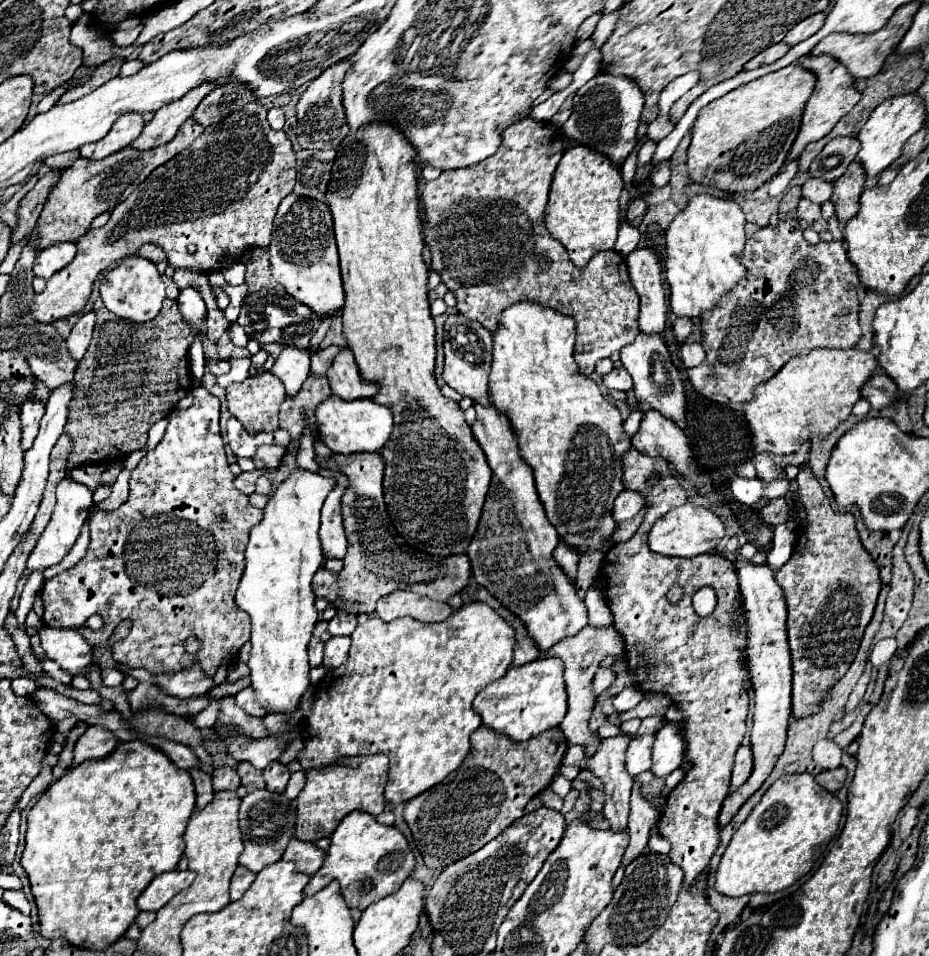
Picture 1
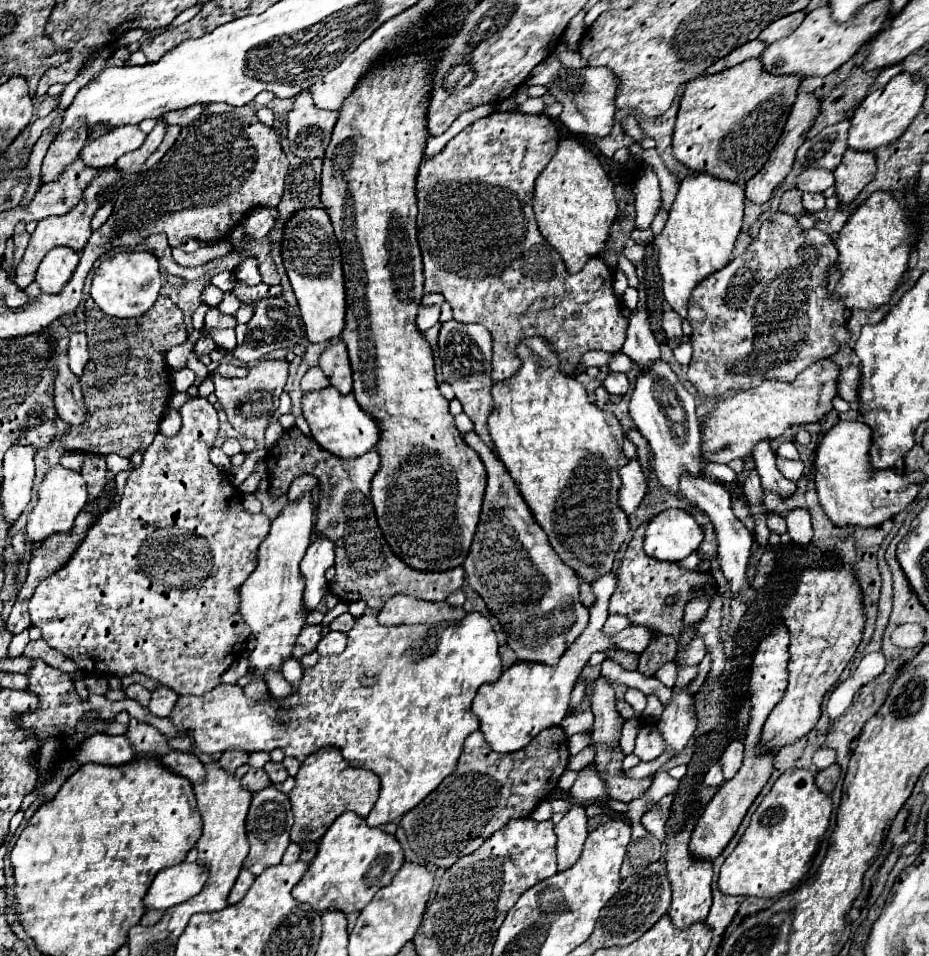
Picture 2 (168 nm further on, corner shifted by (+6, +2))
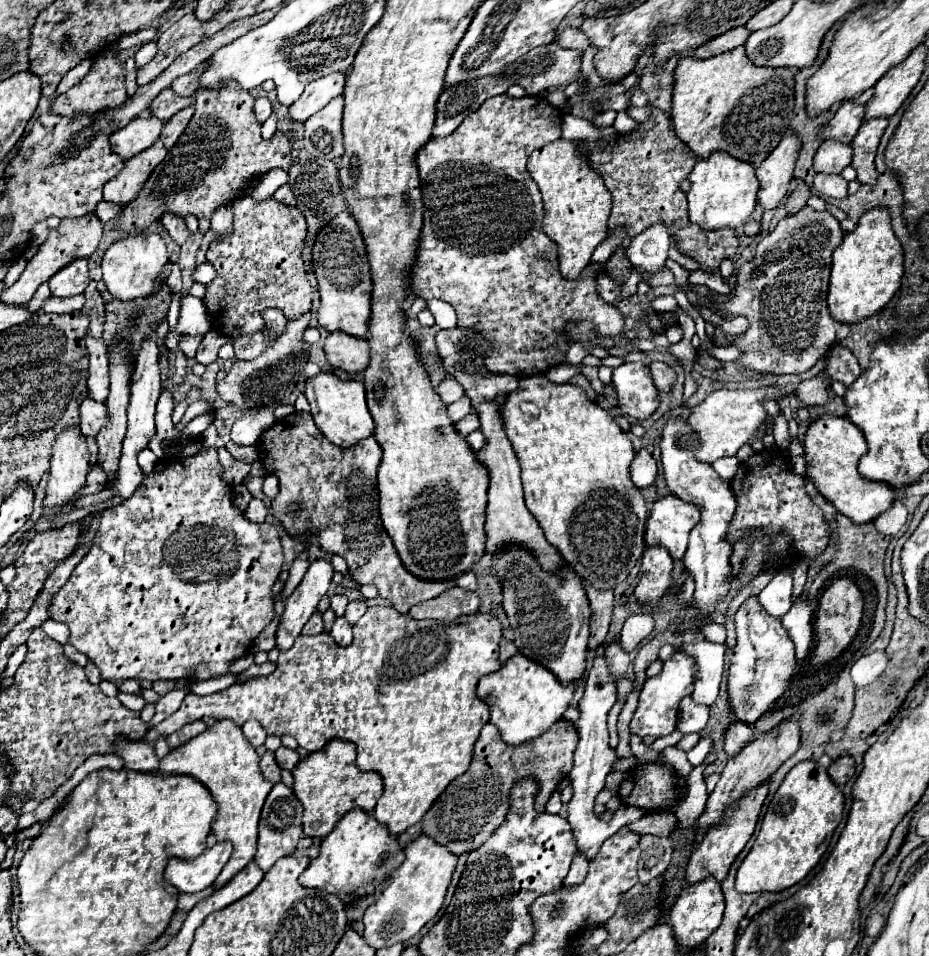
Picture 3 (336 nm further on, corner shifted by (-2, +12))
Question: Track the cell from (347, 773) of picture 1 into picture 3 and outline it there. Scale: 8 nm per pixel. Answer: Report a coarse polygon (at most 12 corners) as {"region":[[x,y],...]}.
{"region":[[330,740],[292,770],[302,828],[324,838],[350,810],[372,812],[378,772]]}

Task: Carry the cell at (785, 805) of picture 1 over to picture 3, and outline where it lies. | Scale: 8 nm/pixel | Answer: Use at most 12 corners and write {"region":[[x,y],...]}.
{"region":[[814,760],[768,804],[738,892],[782,892],[822,858],[844,794]]}

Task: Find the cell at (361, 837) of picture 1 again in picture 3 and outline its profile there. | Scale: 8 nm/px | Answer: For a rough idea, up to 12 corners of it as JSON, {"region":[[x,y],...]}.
{"region":[[364,810],[342,816],[298,882],[350,904],[402,864]]}

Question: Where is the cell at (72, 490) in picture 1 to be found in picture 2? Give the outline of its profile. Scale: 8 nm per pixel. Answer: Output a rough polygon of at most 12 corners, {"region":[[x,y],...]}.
{"region":[[54,466],[28,516],[42,544],[74,526],[88,500],[80,472]]}

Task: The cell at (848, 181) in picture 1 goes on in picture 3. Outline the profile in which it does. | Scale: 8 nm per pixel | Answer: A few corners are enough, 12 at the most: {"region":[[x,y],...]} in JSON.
{"region":[[886,118],[866,120],[852,140],[858,182],[874,184]]}

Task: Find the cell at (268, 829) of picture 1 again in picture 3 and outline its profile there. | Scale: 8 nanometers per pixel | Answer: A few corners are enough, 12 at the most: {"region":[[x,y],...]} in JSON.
{"region":[[292,788],[270,790],[254,862],[268,872],[302,838],[302,804]]}

